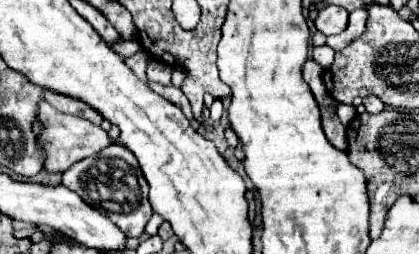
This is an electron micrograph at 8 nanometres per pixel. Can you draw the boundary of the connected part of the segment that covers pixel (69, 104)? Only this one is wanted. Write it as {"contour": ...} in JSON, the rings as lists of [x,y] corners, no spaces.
{"contour":[[[45,90],[43,98],[45,98],[53,108],[57,108],[59,112],[83,116],[83,118],[91,120],[93,124],[101,124],[101,122],[103,122],[103,116],[101,116],[97,110],[93,110],[89,104],[85,104],[83,100],[77,100],[77,98],[73,98],[73,96],[65,96],[65,94],[59,94],[59,92],[53,92],[53,90]]]}

